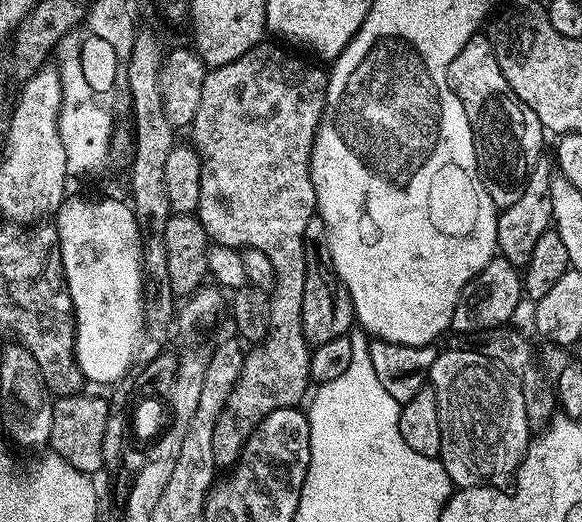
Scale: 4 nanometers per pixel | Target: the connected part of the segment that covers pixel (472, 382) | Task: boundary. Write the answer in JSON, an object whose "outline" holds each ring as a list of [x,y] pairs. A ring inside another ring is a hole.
{"outline":[[[480,349],[441,350],[428,378],[438,397],[442,437],[438,458],[453,484],[460,489],[507,488],[520,468],[530,442],[526,405],[522,401],[519,382]]]}

